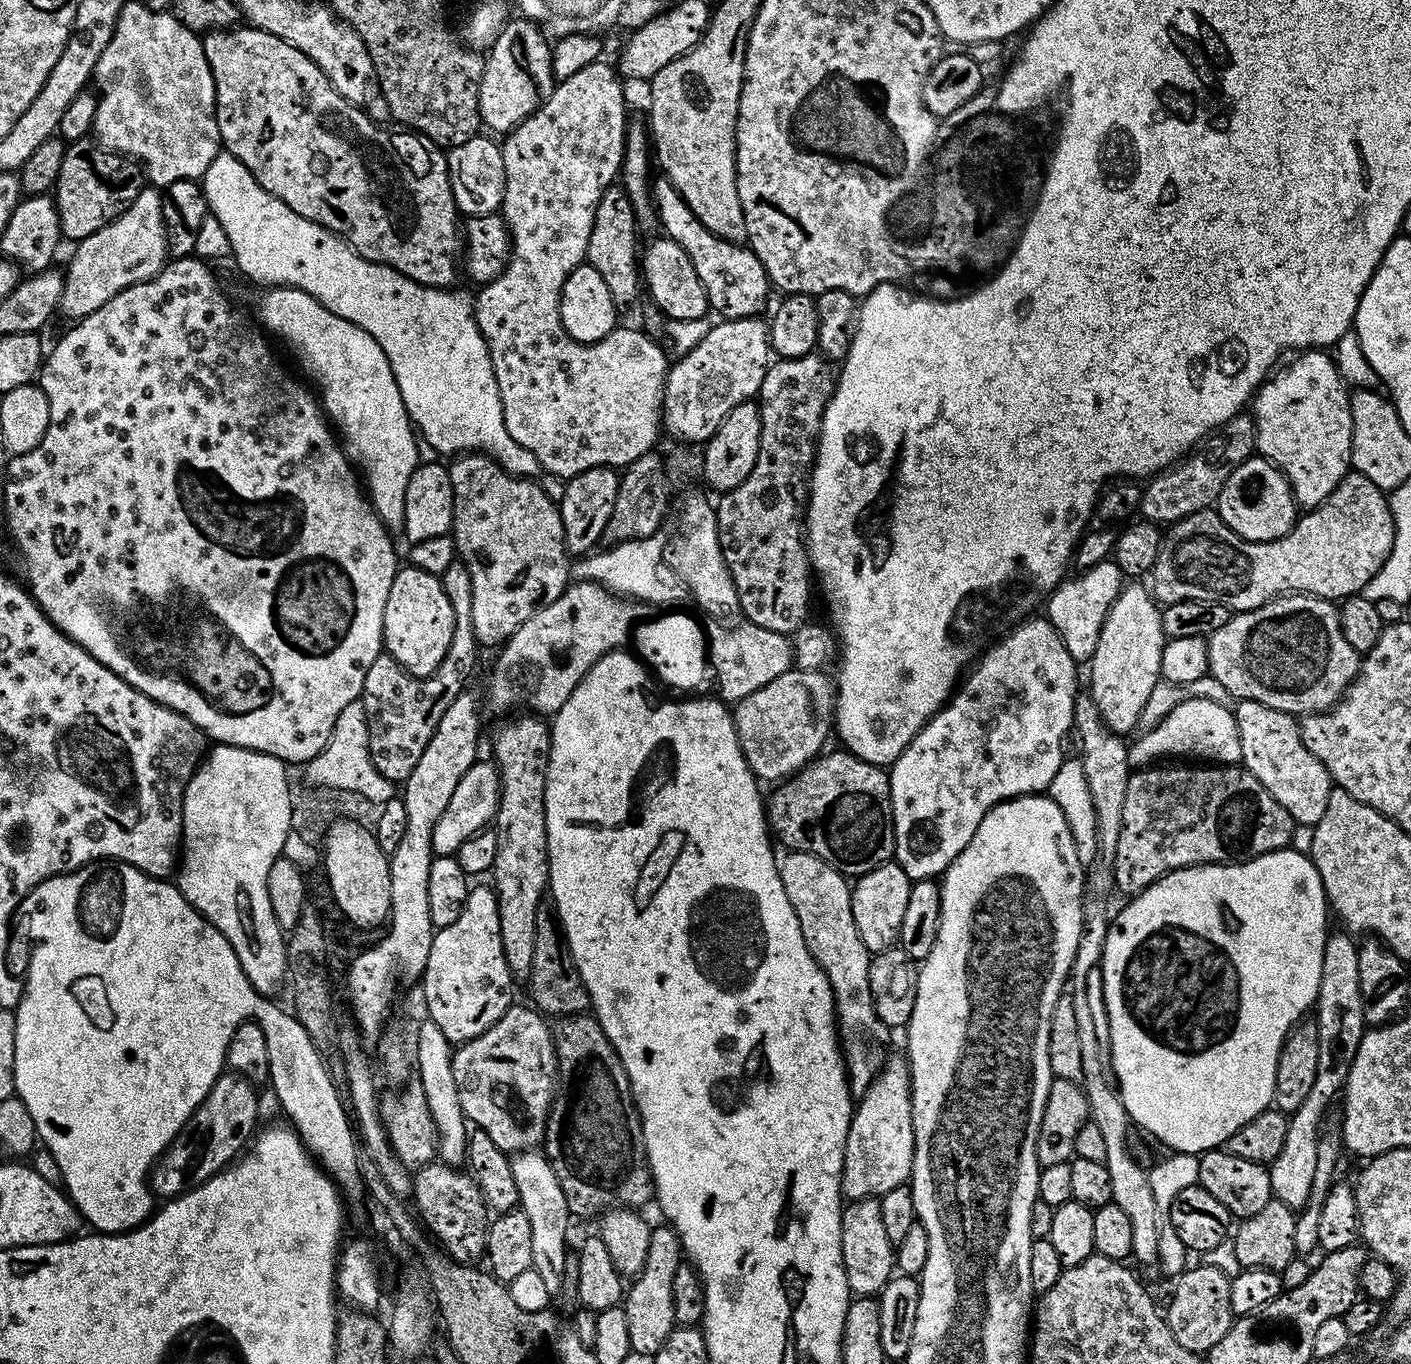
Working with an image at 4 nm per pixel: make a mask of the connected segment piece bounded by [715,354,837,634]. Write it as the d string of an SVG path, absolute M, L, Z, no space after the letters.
M820 354L776 358L771 361L758 395L761 436L757 461L754 462L749 477L741 485L723 493L719 497L720 504L718 500L715 505L718 542L722 546L724 560L738 590L743 619L759 628L792 634L809 619L808 603L812 600L812 592L814 596L806 547L806 505L810 469L816 458L820 419L832 391L836 388L836 378L833 365Z

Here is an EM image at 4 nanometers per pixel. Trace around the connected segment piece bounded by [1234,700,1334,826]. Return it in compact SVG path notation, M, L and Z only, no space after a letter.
M1253 700L1239 701L1235 705L1234 711L1238 738L1242 742L1243 767L1247 768L1250 774L1254 774L1254 778L1258 778L1258 782L1262 782L1262 786L1266 786L1266 790L1270 790L1274 802L1278 802L1278 806L1283 806L1286 814L1290 814L1297 825L1316 825L1322 818L1323 812L1326 811L1326 802L1330 798L1334 785L1332 775L1326 770L1326 766L1322 766L1322 762L1318 762L1318 758L1314 758L1314 754L1310 754L1310 750L1306 750L1300 737L1300 725L1297 717L1274 710L1270 706L1262 706L1262 702Z

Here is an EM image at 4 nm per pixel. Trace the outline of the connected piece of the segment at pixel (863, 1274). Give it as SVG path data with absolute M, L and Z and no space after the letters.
M879 1199L854 1200L843 1205L840 1213L842 1226L842 1262L846 1270L848 1288L856 1296L875 1297L884 1283L894 1275L894 1245L882 1223Z

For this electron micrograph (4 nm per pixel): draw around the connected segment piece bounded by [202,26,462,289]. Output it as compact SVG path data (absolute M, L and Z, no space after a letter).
M233 26L230 28L218 28L210 32L203 33L204 53L206 62L210 62L210 70L214 74L214 86L216 87L216 121L218 122L218 134L223 151L230 153L250 174L254 174L256 181L260 183L266 191L286 202L294 214L306 218L315 224L321 224L324 228L336 233L341 240L348 243L348 247L354 249L362 258L372 260L375 264L385 264L387 268L393 268L396 272L401 272L404 276L409 276L414 282L425 284L428 288L451 289L458 276L458 257L462 252L462 228L456 224L458 209L454 202L454 194L450 186L448 177L448 157L445 149L433 140L421 139L419 135L408 130L396 132L391 136L387 127L375 124L368 117L367 111L363 107L346 102L338 90L322 74L322 70L302 50L295 48L290 42L278 38L261 28L251 26Z

